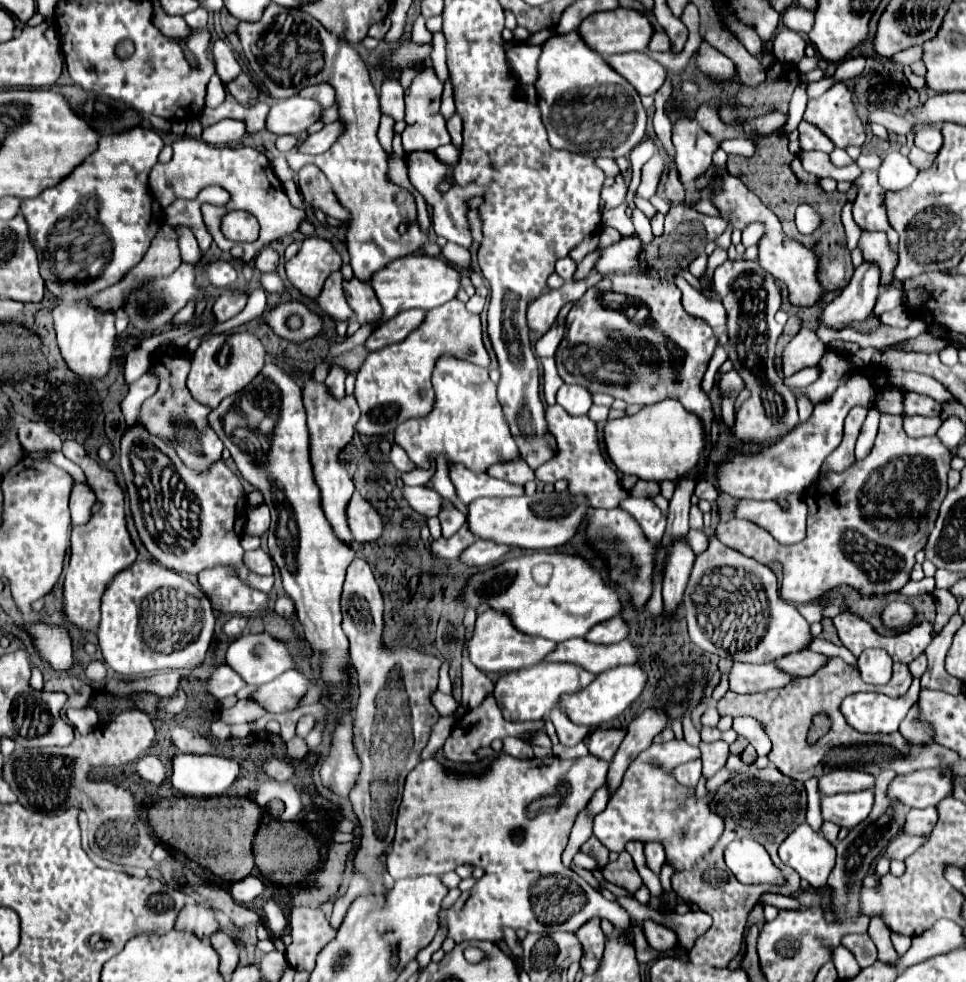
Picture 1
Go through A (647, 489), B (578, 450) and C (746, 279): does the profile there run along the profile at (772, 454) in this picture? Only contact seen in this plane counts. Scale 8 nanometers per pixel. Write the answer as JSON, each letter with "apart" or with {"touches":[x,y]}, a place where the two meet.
{"A":"apart","B":"apart","C":{"touches":[786,433]}}

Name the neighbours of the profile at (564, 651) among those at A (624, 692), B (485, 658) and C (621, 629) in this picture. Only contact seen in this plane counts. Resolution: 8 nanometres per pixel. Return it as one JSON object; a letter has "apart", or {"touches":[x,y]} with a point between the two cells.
{"A":{"touches":[616,666]},"B":{"touches":[551,652]},"C":{"touches":[602,643]}}

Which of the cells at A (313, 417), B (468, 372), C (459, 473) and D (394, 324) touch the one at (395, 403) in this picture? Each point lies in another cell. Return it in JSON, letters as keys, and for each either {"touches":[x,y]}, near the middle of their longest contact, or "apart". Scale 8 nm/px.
{"A":{"touches":[359,413]},"B":{"touches":[432,385]},"C":"apart","D":{"touches":[404,339]}}

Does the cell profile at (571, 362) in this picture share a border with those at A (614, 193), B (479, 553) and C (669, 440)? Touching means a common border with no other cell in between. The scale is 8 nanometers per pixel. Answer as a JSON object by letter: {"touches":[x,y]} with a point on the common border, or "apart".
{"A":"apart","B":"apart","C":{"touches":[682,406]}}

